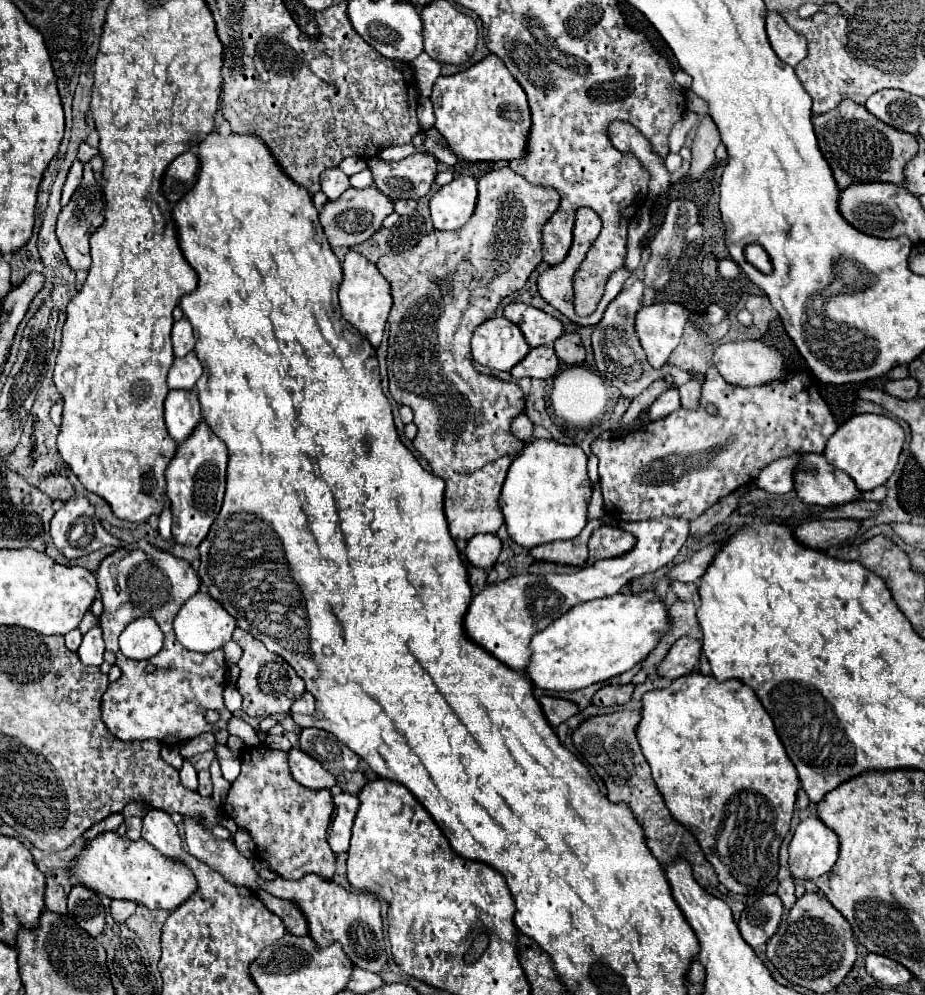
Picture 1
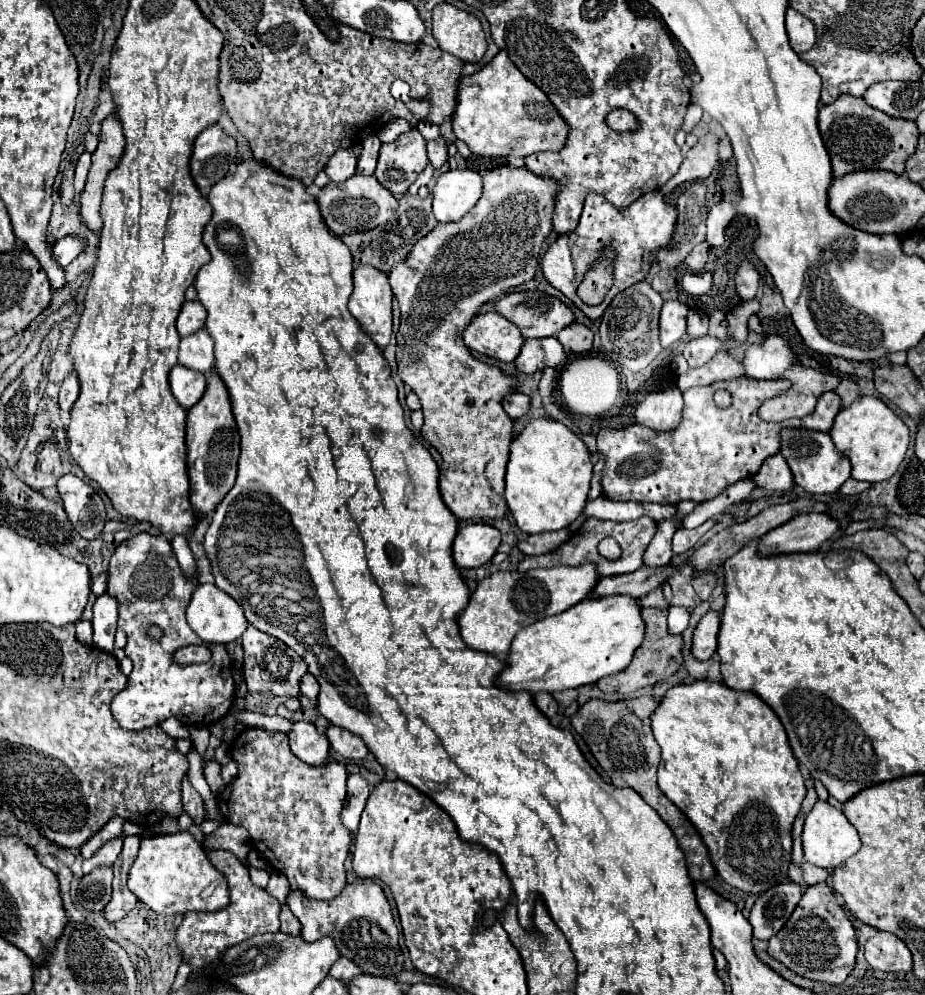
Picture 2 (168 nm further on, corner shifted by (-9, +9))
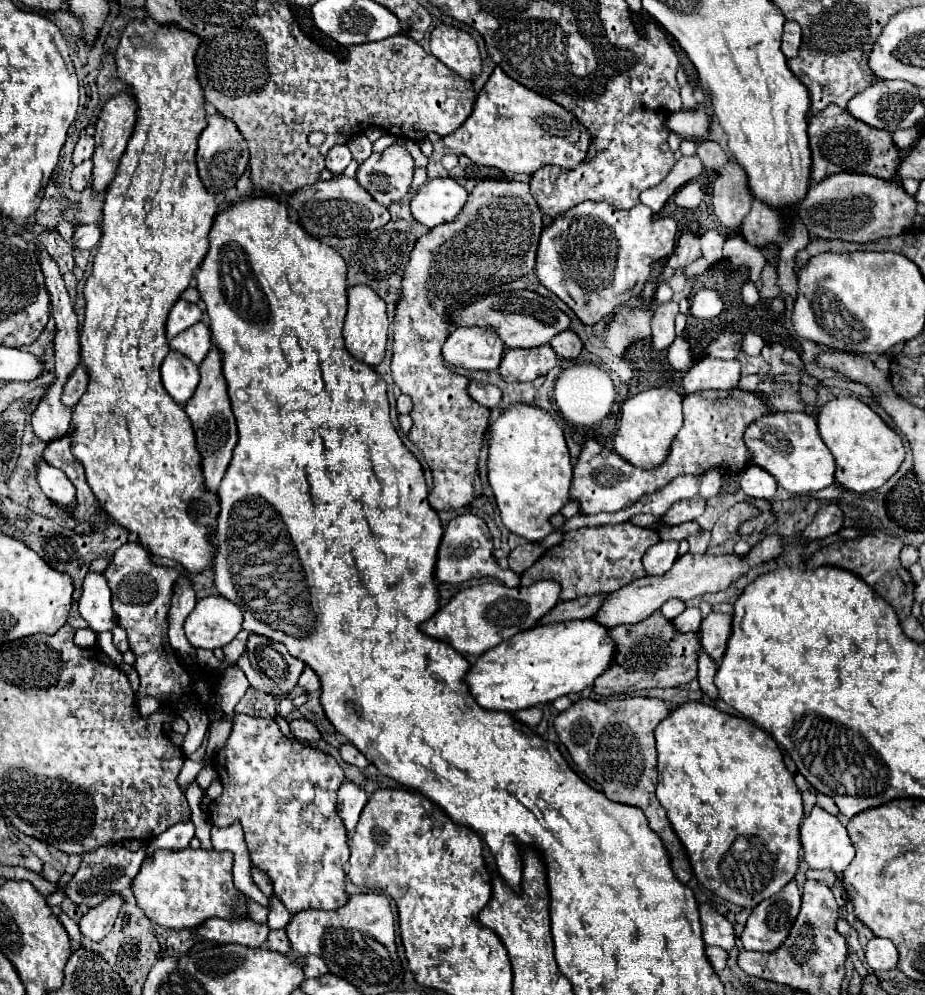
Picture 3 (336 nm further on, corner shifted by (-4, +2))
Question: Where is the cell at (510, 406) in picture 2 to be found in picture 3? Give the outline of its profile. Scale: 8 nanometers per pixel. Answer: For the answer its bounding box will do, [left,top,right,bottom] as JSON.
[469,380,503,408]

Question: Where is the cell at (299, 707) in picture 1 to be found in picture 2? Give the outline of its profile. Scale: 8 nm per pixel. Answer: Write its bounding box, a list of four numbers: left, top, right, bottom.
[300,673,320,701]

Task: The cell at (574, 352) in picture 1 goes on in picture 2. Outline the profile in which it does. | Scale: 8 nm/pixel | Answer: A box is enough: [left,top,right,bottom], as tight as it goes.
[556,323,592,353]

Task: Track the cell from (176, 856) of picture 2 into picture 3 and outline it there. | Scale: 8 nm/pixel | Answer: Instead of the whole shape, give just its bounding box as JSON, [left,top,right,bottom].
[131,850,247,928]

